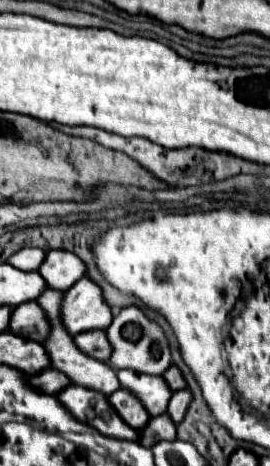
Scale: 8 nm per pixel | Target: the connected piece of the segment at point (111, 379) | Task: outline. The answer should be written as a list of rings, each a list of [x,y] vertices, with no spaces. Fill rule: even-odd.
[[[43,293],[39,295],[37,299],[37,305],[41,307],[41,311],[45,313],[47,321],[49,321],[49,337],[43,341],[43,347],[49,355],[49,361],[51,361],[51,367],[65,373],[69,377],[69,381],[73,385],[79,385],[79,387],[85,387],[85,389],[93,389],[93,391],[99,391],[103,395],[111,395],[115,393],[121,385],[117,385],[117,375],[113,369],[109,369],[107,363],[101,363],[101,361],[93,361],[91,357],[85,357],[77,345],[73,345],[73,337],[69,337],[69,333],[65,333],[65,329],[61,329],[61,321],[57,321],[57,301],[61,301],[61,293]]]

